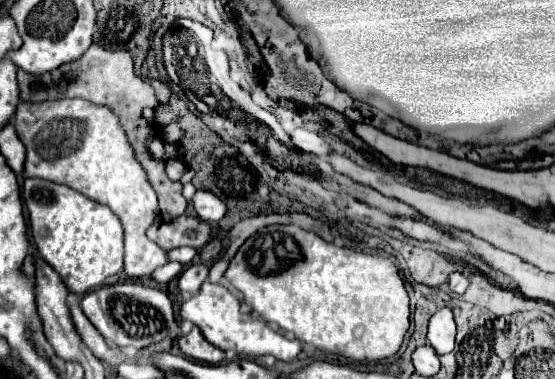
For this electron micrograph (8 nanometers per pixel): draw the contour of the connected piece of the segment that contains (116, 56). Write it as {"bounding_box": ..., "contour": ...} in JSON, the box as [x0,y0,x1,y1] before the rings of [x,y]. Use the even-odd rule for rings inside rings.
{"bounding_box":[18,45,188,215],"contour":[[[90,45],[88,51],[80,59],[76,59],[76,61],[72,61],[72,63],[68,63],[68,65],[64,65],[52,73],[34,77],[34,75],[28,75],[26,71],[18,71],[18,87],[20,87],[20,99],[30,101],[30,103],[40,103],[40,101],[48,101],[48,99],[80,97],[80,99],[86,99],[90,103],[104,105],[104,107],[112,109],[120,117],[120,125],[124,127],[128,141],[132,141],[134,155],[140,161],[140,165],[144,167],[148,181],[152,183],[152,187],[158,195],[160,211],[164,211],[168,215],[182,215],[186,211],[188,201],[180,193],[182,185],[164,177],[166,173],[164,173],[162,161],[152,161],[148,157],[148,149],[144,145],[144,139],[148,135],[158,135],[158,131],[150,125],[150,121],[146,121],[142,117],[142,109],[144,107],[158,107],[158,101],[154,97],[152,85],[134,73],[132,55],[128,51],[108,51],[100,45]],[[162,181],[166,181],[166,185]]]}

